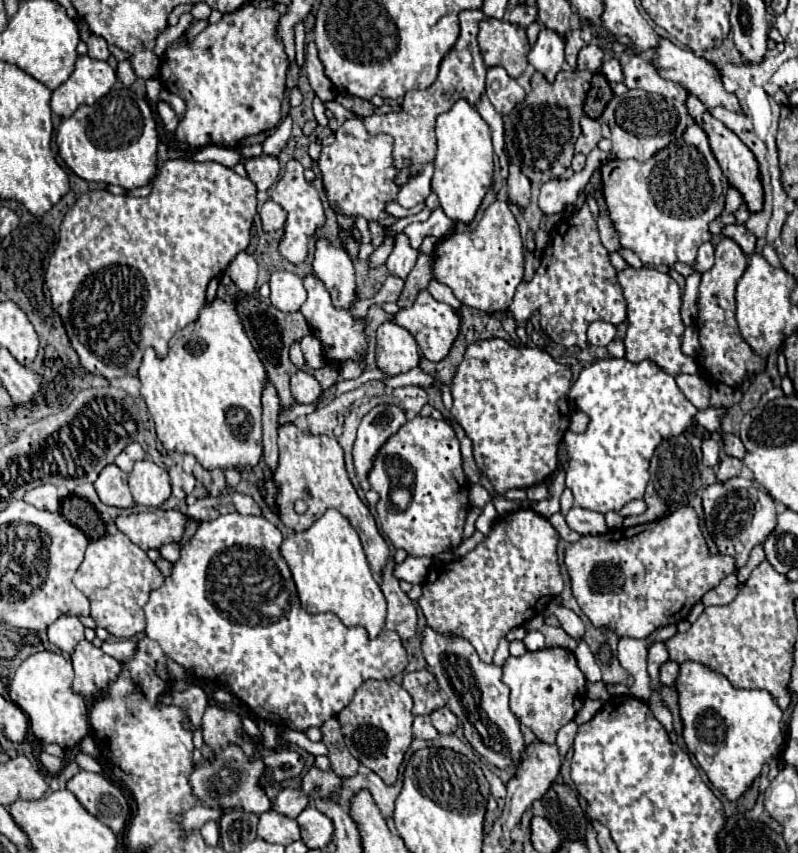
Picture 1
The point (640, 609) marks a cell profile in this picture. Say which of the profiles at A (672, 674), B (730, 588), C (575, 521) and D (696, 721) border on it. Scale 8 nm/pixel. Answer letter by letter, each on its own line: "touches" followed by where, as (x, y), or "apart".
A: apart
B: touches (717, 585)
C: touches (594, 535)
D: apart

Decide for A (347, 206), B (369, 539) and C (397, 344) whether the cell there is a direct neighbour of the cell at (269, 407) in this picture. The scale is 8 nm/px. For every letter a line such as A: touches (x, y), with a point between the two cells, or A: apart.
A: apart
B: touches (277, 449)
C: apart

